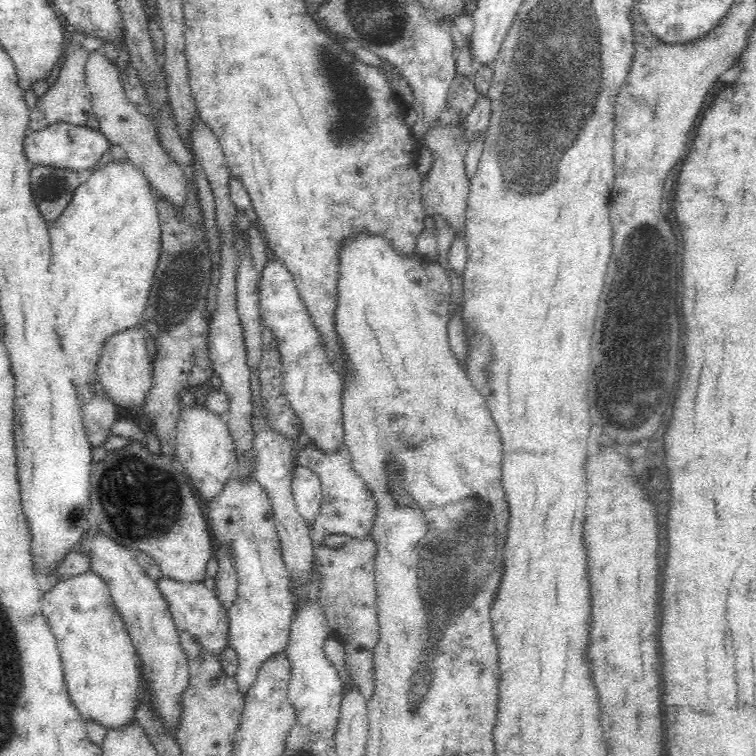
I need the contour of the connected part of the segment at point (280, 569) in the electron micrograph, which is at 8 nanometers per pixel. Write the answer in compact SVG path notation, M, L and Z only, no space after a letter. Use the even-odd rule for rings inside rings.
M232 476L219 499L204 502L204 506L215 544L217 540L229 540L235 552L239 588L237 599L229 608L229 647L238 655L240 665L234 677L240 692L245 693L252 686L260 666L288 646L292 622L296 618L293 583L282 560L271 500L258 482L254 479L238 481L238 477Z

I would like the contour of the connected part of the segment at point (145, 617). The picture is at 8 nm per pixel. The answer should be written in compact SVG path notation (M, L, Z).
M86 534L80 542L77 549L91 552L92 568L98 576L102 576L110 589L114 605L118 608L121 618L123 619L125 628L129 632L131 641L139 657L140 669L139 676L141 678L141 690L145 694L145 706L148 706L148 711L152 711L153 719L161 724L161 731L164 735L170 735L175 740L175 736L180 733L180 726L184 724L183 715L183 694L187 691L187 686L190 682L190 673L188 666L188 657L184 646L180 642L180 631L176 627L176 622L172 617L172 611L168 607L168 600L161 592L157 581L152 580L136 563L132 550L127 549L108 537L100 534L94 534L89 538Z

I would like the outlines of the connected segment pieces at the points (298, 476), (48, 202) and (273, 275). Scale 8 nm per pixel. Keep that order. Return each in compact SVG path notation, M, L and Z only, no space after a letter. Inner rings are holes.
M295 464L293 467L291 489L296 508L309 525L321 511L321 480L311 468Z
M35 165L29 173L32 199L46 224L50 225L70 204L75 190L82 185L86 173L57 168L54 166Z
M268 259L261 272L259 293L259 311L261 318L271 329L273 336L277 338L277 347L281 354L281 371L283 376L283 386L290 401L292 410L302 421L304 432L310 440L310 444L320 449L326 454L336 454L344 447L345 430L343 425L343 384L344 378L340 371L328 362L328 357L324 354L324 341L316 327L312 326L312 319L308 316L308 311L304 303L300 300L300 295L296 290L296 285L292 280L292 274L282 266L278 259Z

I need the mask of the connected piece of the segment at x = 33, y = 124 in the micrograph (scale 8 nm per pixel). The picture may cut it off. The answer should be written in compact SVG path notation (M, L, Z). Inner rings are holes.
M71 32L68 46L65 46L65 62L60 66L60 72L54 84L36 101L34 108L29 115L28 131L37 132L56 122L66 122L75 126L86 126L87 120L94 114L91 94L85 83L86 60L90 54L80 47L80 40L84 35Z

